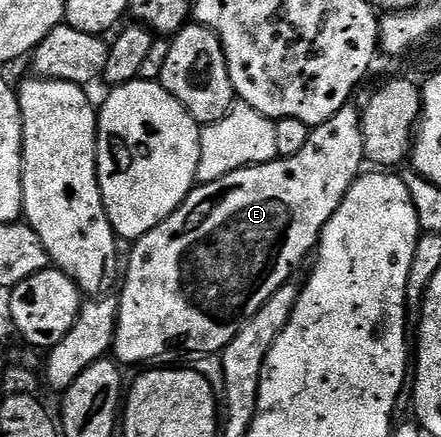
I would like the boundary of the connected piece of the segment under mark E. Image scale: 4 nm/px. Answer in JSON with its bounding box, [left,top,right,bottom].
[113,104,364,367]

